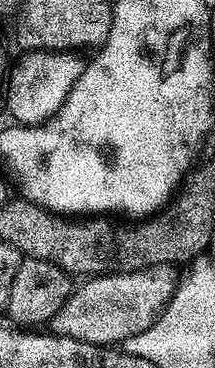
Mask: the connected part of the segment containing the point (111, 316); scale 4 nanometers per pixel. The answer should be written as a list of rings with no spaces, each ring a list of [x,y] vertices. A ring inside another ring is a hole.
[[[160,264],[138,272],[114,272],[111,276],[94,276],[69,295],[63,310],[55,314],[51,328],[56,335],[86,340],[89,344],[117,346],[127,338],[150,328],[173,296],[179,279],[174,265]]]

